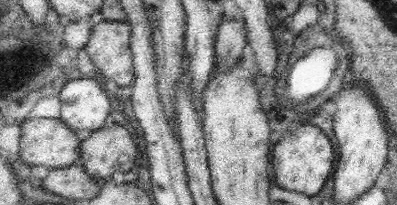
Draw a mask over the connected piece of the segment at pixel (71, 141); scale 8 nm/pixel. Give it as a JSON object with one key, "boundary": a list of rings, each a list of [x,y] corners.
{"boundary":[[[28,118],[21,122],[18,157],[32,167],[63,168],[78,163],[79,144],[59,118]]]}

